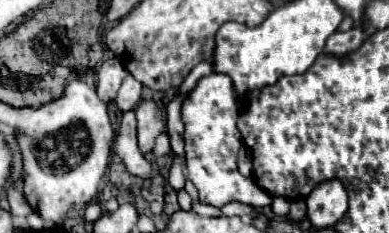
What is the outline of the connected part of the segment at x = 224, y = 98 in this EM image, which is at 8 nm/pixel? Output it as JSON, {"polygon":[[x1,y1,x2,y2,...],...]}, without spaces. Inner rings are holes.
{"polygon":[[211,73,203,77,197,87,183,101,185,123,185,167,187,177,199,191,199,201,223,207,229,201,241,201,251,207,269,207,271,195,247,179,237,169,237,153,243,147,241,133,237,129,239,105,233,89,233,81,223,73]]}

